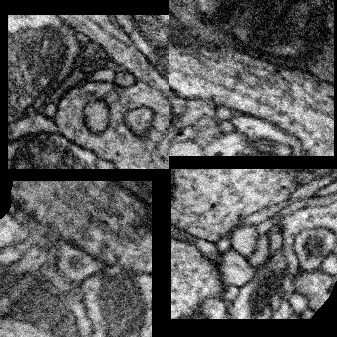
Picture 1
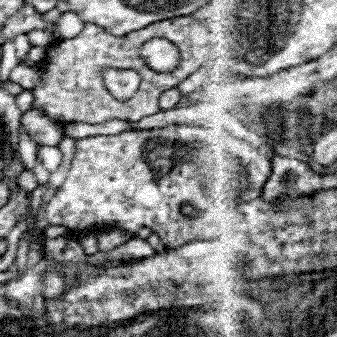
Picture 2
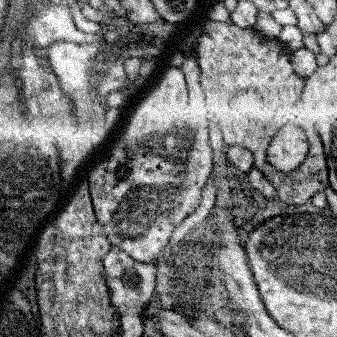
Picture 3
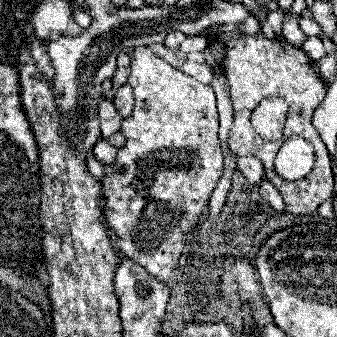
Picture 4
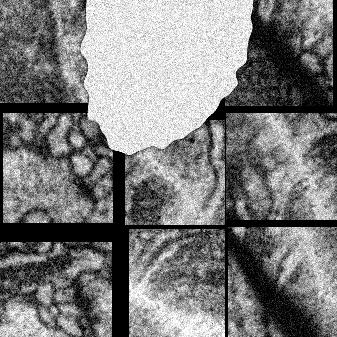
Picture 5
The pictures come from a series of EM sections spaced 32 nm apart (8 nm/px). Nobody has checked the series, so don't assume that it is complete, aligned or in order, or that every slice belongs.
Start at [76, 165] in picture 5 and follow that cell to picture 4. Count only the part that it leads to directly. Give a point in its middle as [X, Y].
[313, 46]

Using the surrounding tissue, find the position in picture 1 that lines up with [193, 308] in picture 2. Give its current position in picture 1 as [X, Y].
[237, 47]

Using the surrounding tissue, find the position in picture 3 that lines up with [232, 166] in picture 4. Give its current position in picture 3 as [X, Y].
[223, 155]

